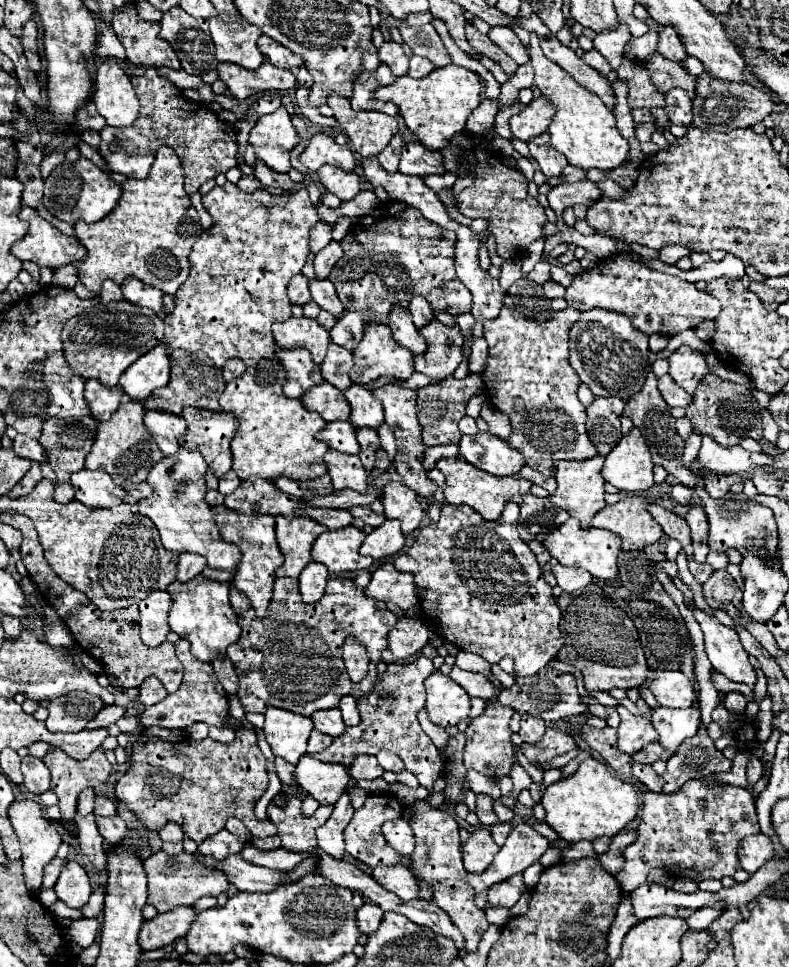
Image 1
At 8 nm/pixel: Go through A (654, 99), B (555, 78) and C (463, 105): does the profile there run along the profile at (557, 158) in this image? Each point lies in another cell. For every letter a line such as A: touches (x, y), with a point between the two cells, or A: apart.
A: apart
B: touches (556, 148)
C: apart

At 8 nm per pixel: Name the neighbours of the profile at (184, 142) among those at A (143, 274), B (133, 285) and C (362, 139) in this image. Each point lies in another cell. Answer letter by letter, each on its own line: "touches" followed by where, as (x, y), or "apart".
A: touches (153, 163)
B: apart
C: apart

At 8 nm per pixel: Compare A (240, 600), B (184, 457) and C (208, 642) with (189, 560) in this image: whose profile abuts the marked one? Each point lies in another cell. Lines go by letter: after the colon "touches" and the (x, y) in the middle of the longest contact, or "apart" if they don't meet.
A: apart
B: touches (196, 554)
C: touches (188, 580)

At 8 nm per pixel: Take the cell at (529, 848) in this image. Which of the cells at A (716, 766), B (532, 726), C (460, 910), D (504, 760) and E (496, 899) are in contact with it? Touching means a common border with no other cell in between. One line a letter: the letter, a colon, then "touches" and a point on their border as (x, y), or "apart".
A: apart
B: apart
C: touches (468, 882)
D: apart
E: touches (504, 880)

